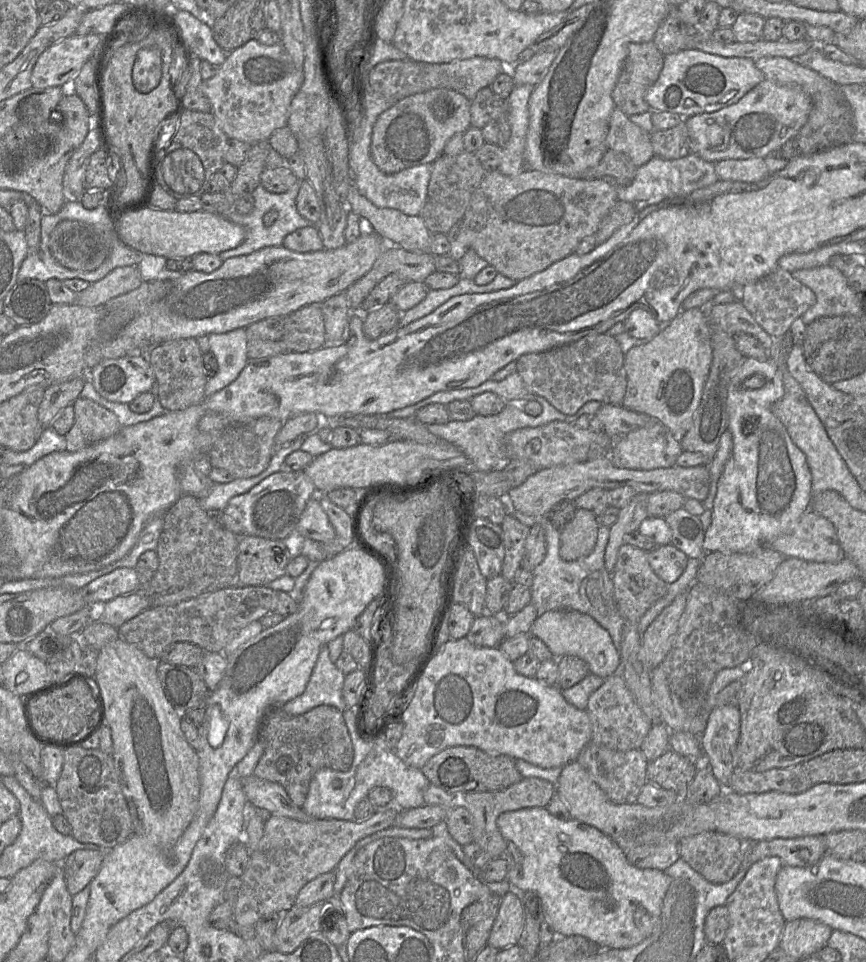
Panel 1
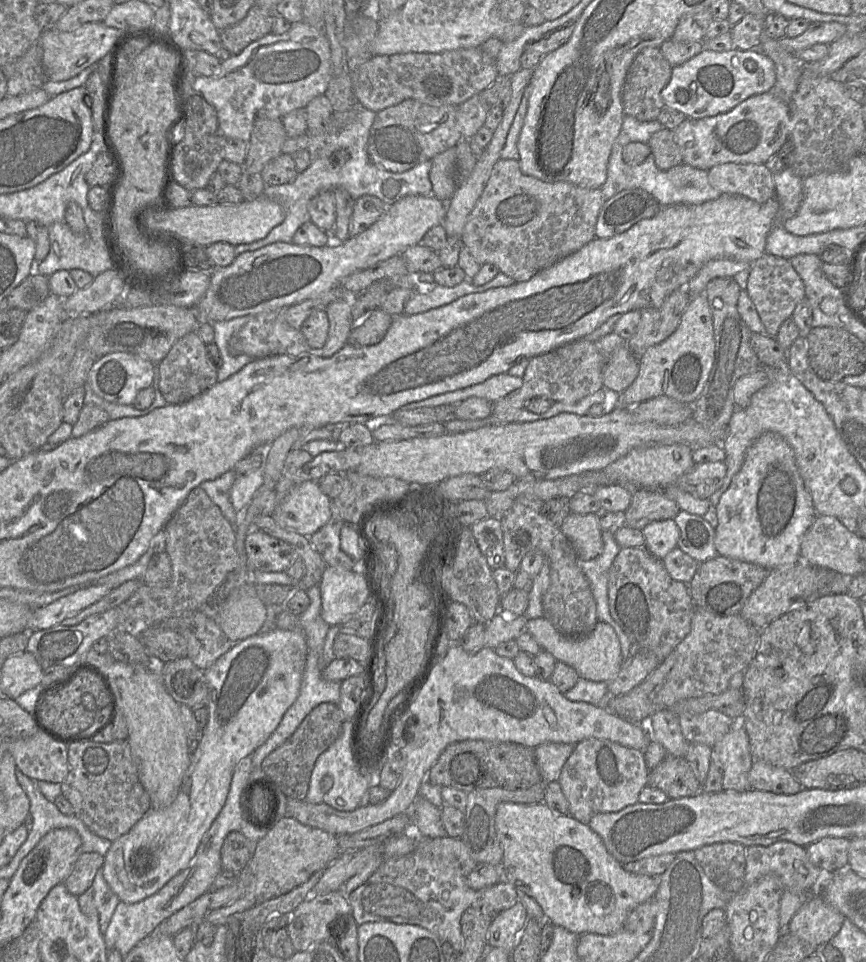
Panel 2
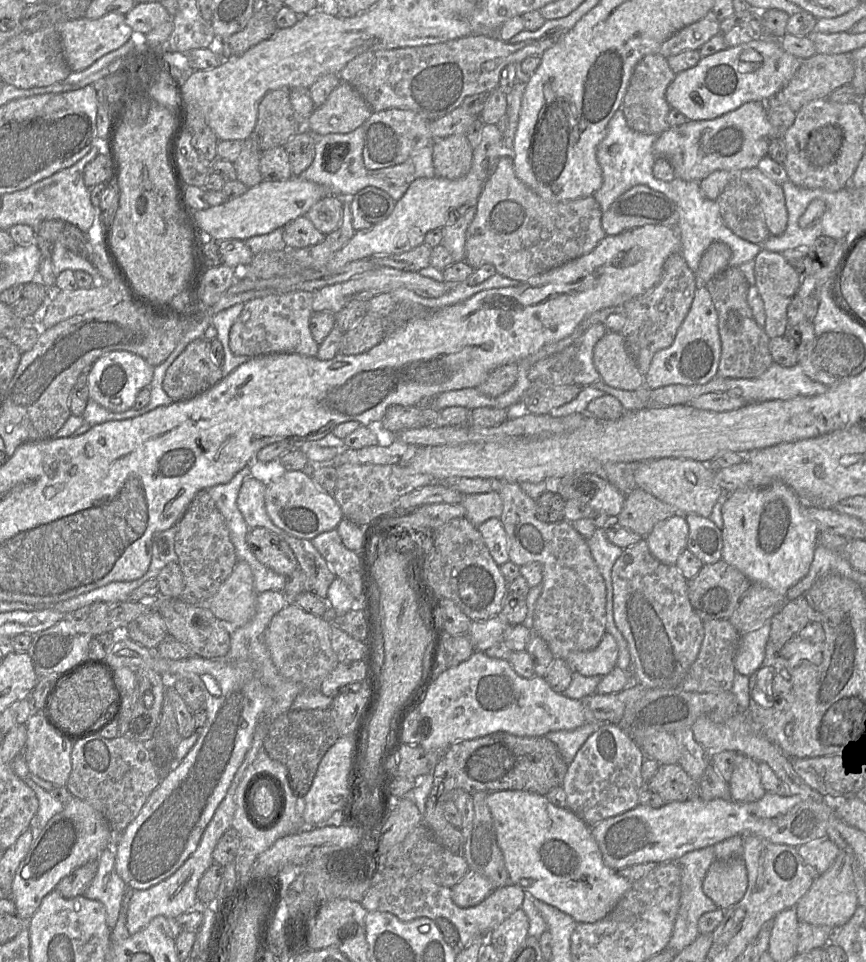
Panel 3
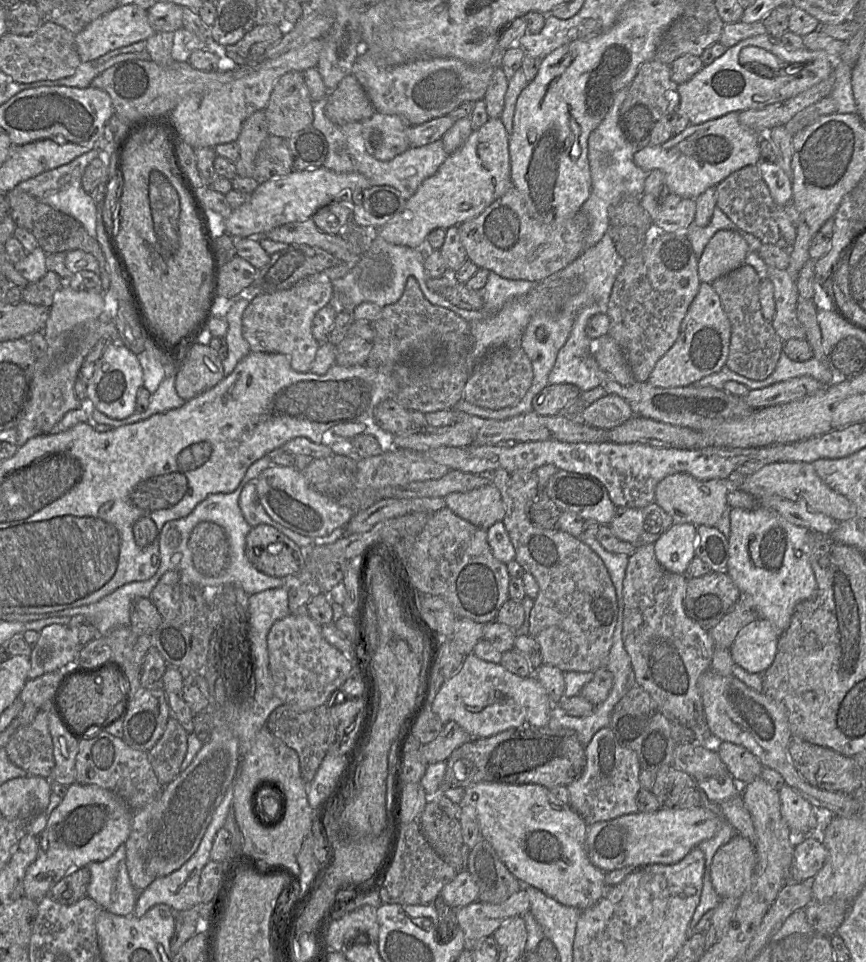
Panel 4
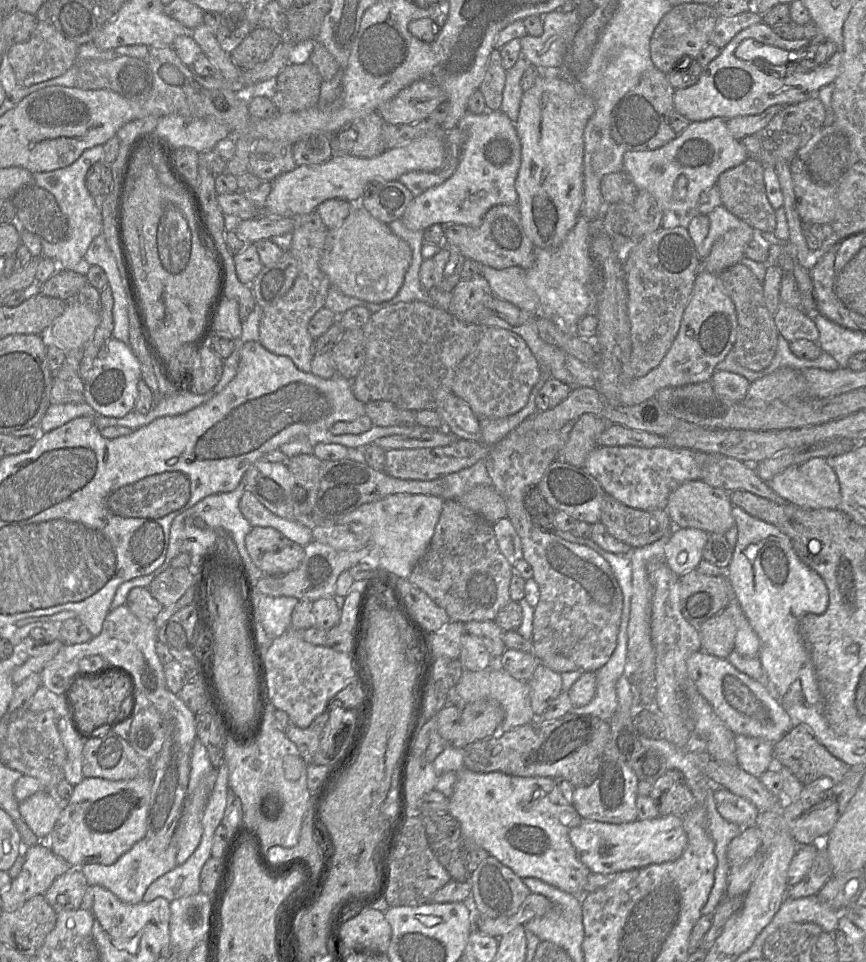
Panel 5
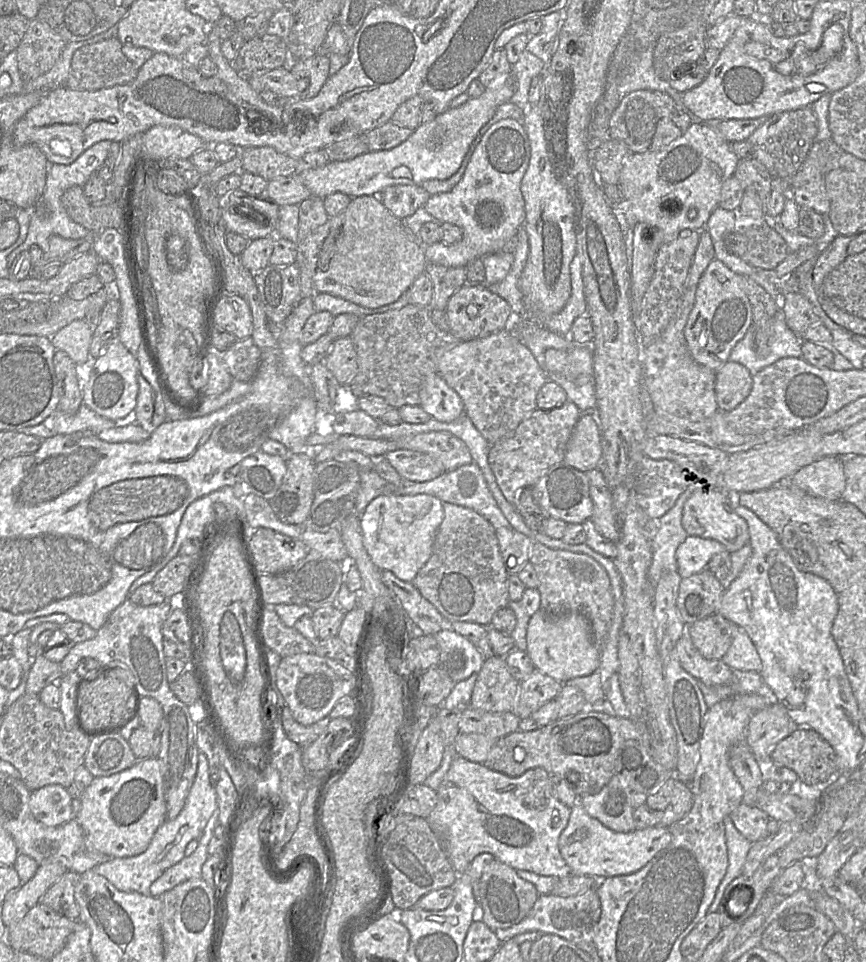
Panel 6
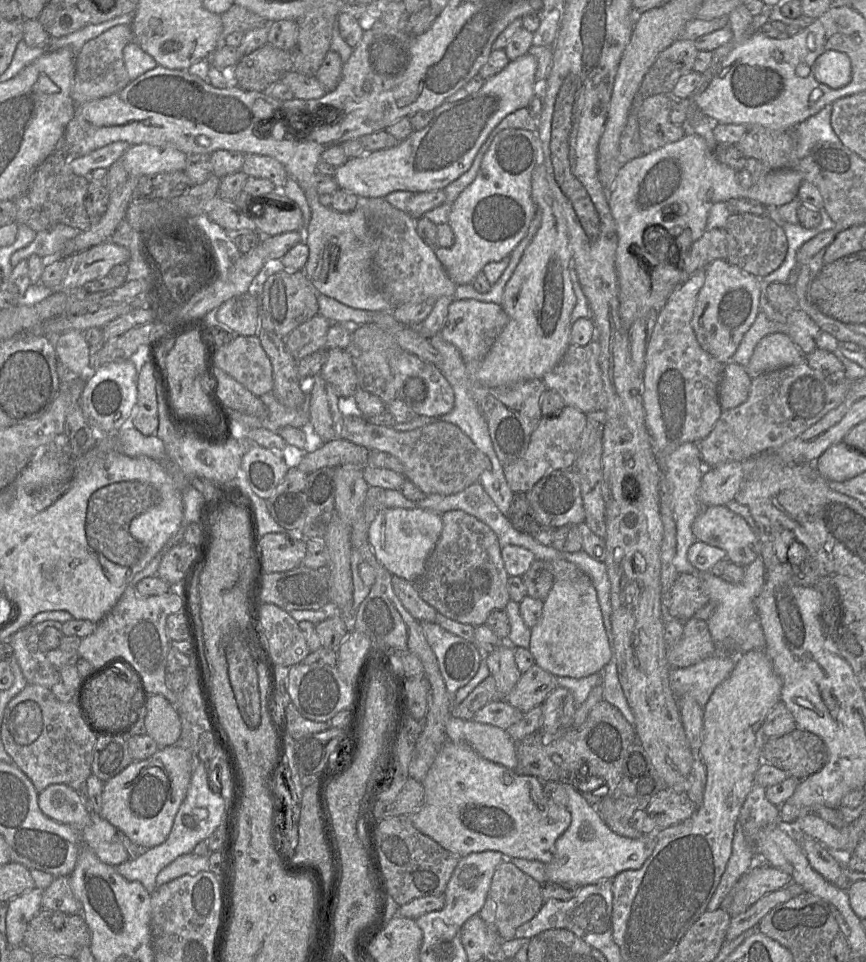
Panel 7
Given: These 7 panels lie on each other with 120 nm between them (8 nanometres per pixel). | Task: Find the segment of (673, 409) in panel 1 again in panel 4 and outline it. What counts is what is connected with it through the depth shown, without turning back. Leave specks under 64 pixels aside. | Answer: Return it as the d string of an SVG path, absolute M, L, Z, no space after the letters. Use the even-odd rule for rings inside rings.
M700 282L698 292L681 322L677 339L657 361L647 383L659 388L686 387L719 371L727 360L730 335L730 323L719 296L711 284Z

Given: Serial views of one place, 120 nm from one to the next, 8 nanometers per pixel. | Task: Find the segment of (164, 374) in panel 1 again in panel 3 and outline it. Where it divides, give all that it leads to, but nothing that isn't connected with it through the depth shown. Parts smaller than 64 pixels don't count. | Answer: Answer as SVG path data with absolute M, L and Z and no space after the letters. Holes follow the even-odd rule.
M204 338L190 342L167 369L162 387L174 402L191 399L224 377Z

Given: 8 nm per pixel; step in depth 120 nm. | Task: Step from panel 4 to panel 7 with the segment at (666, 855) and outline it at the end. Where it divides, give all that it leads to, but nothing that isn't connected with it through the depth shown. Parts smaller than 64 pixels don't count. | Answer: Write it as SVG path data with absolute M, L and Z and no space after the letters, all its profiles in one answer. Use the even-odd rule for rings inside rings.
M570 784L563 785L568 803L566 808L571 814L571 824L554 844L553 859L545 864L547 883L571 883L580 887L603 880L612 880L626 870L638 870L652 854L655 835L643 835L631 839L614 833L603 821L596 810Z

